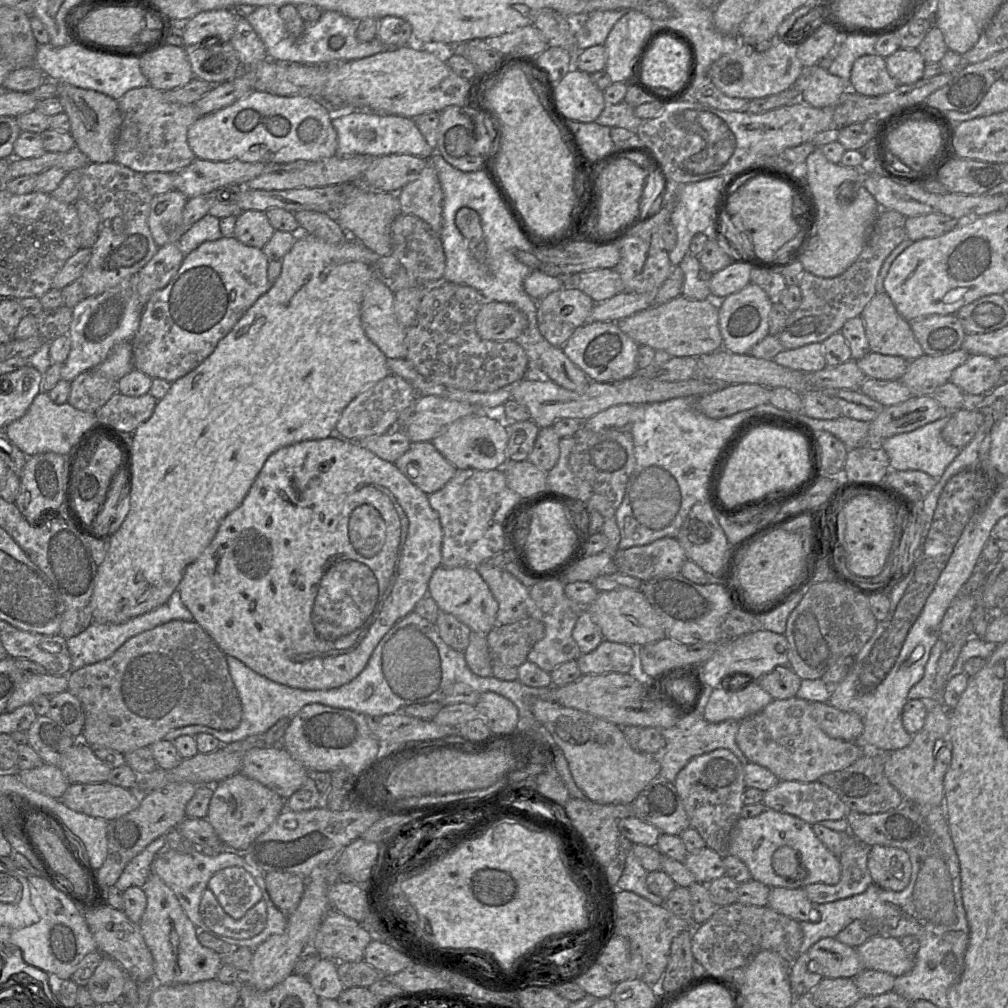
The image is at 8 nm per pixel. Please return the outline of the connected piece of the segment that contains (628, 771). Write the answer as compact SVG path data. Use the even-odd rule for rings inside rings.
M537 699L532 712L536 720L543 725L563 752L572 777L586 798L598 804L631 804L644 787L656 778L661 770L654 754L638 752L628 744L622 728L577 709L564 707L552 699Z

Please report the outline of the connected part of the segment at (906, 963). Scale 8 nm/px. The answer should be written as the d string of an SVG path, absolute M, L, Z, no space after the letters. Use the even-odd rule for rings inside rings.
M876 935L855 949L864 969L878 970L897 977L914 967L915 956L909 955L896 938Z

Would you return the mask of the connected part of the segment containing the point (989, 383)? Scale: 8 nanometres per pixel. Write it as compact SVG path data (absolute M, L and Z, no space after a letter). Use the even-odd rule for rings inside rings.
M973 354L953 370L950 382L967 396L984 396L1001 383L1001 371L996 359L983 354Z

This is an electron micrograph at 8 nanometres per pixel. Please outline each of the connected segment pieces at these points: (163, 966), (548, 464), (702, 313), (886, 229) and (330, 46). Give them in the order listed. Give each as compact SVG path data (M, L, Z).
M152 873L142 889L147 905L138 925L153 957L156 983L172 986L216 979L223 957L200 944L196 927L183 911L175 893Z
M552 426L540 428L527 460L539 469L549 472L558 462L560 440L561 438L556 434Z
M680 295L664 304L652 306L617 321L622 332L639 345L664 350L672 357L698 357L722 349L722 336L718 324L718 301L691 300Z
M881 209L861 253L842 274L833 278L822 278L803 271L799 282L801 303L790 313L780 333L774 335L785 350L811 343L822 343L832 334L840 332L847 320L861 315L865 306L876 294L876 279L884 260L897 245L908 239L905 222L906 217L901 213L891 209Z
M276 6L256 7L246 19L264 43L268 59L276 62L322 66L359 60L398 49L387 47L377 39L370 42L359 41L356 36L359 21L333 11L324 11L316 22L304 22L304 32L299 38L294 38L288 33Z

